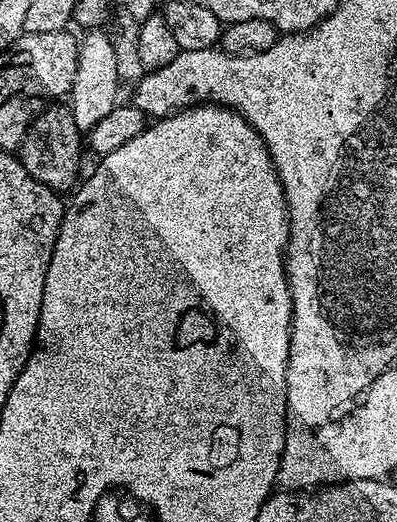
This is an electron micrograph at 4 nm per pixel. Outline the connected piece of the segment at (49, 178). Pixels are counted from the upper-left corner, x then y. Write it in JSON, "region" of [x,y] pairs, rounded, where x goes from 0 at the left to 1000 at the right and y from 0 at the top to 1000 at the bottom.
{"region":[[[128,199],[121,211],[86,220],[68,243],[58,274],[48,280],[43,301],[55,318],[103,352],[141,368],[179,368],[191,362],[199,341],[199,308],[209,303],[214,272],[186,230],[186,215],[166,201]]]}

